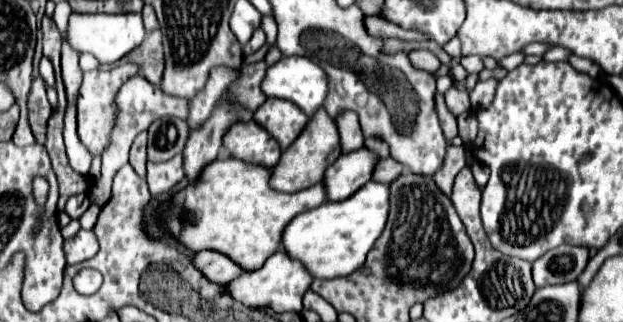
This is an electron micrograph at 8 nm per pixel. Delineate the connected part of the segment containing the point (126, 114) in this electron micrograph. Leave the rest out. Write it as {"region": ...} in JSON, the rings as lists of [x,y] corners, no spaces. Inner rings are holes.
{"region":[[[135,75],[133,79],[129,79],[117,93],[117,107],[119,107],[119,117],[117,117],[117,125],[111,133],[111,145],[109,149],[103,153],[103,167],[101,167],[101,177],[97,179],[97,183],[93,183],[91,191],[89,191],[89,199],[91,203],[99,203],[99,205],[105,205],[105,201],[109,201],[109,195],[111,195],[111,183],[113,183],[113,177],[115,173],[127,163],[129,159],[129,147],[133,143],[133,139],[145,131],[155,119],[159,117],[181,117],[181,119],[187,119],[189,115],[189,101],[187,99],[181,99],[181,97],[173,97],[173,95],[167,95],[161,91],[161,87],[157,85],[151,85],[145,77],[141,75]]]}

